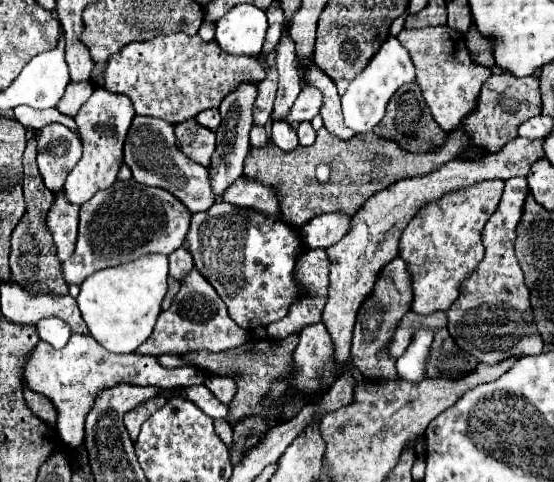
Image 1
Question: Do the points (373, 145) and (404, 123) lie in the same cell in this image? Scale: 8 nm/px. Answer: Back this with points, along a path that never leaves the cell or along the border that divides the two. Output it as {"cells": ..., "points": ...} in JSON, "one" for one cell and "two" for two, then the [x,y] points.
{"cells":"two","points":[[373,131],[379,138],[392,140],[398,144],[398,147],[414,155],[418,153],[433,153],[440,150],[444,147],[448,135]]}

